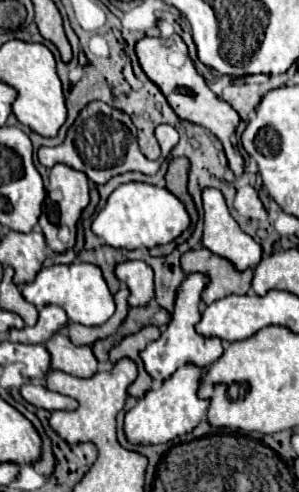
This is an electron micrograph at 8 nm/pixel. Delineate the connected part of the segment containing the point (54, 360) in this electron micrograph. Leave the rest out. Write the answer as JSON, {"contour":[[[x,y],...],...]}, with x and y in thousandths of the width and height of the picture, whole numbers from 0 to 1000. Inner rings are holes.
{"contour":[[[207,677],[181,681],[154,709],[167,717],[167,750],[214,754],[247,766],[308,766],[321,758],[321,726],[308,705],[254,705]]]}

